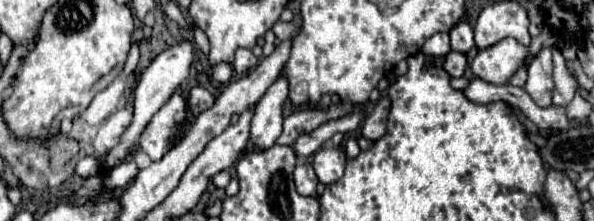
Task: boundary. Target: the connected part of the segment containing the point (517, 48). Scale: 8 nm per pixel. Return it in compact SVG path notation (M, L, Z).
M545 27L543 33L535 37L529 47L523 47L511 37L501 39L499 43L477 51L471 63L471 71L475 77L491 85L503 85L509 81L509 77L521 67L521 63L529 55L535 55L541 49L541 45L553 45L553 43L555 43L555 35L553 29L549 27Z

